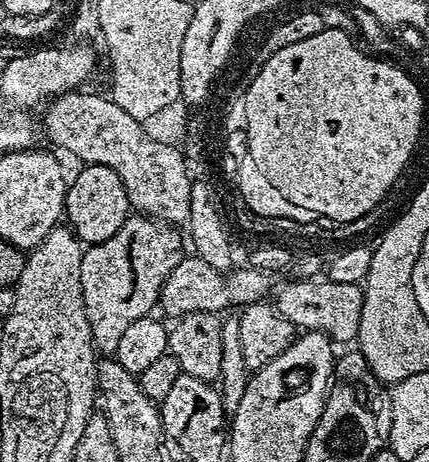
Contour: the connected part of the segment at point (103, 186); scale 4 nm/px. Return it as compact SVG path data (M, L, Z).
M102 165L81 167L77 178L74 181L72 178L65 190L64 216L67 218L67 224L73 234L86 246L98 245L111 239L111 235L115 235L115 231L119 231L119 227L123 227L125 220L131 216L127 191L119 179L119 175L115 175L115 171L111 171L111 167Z

